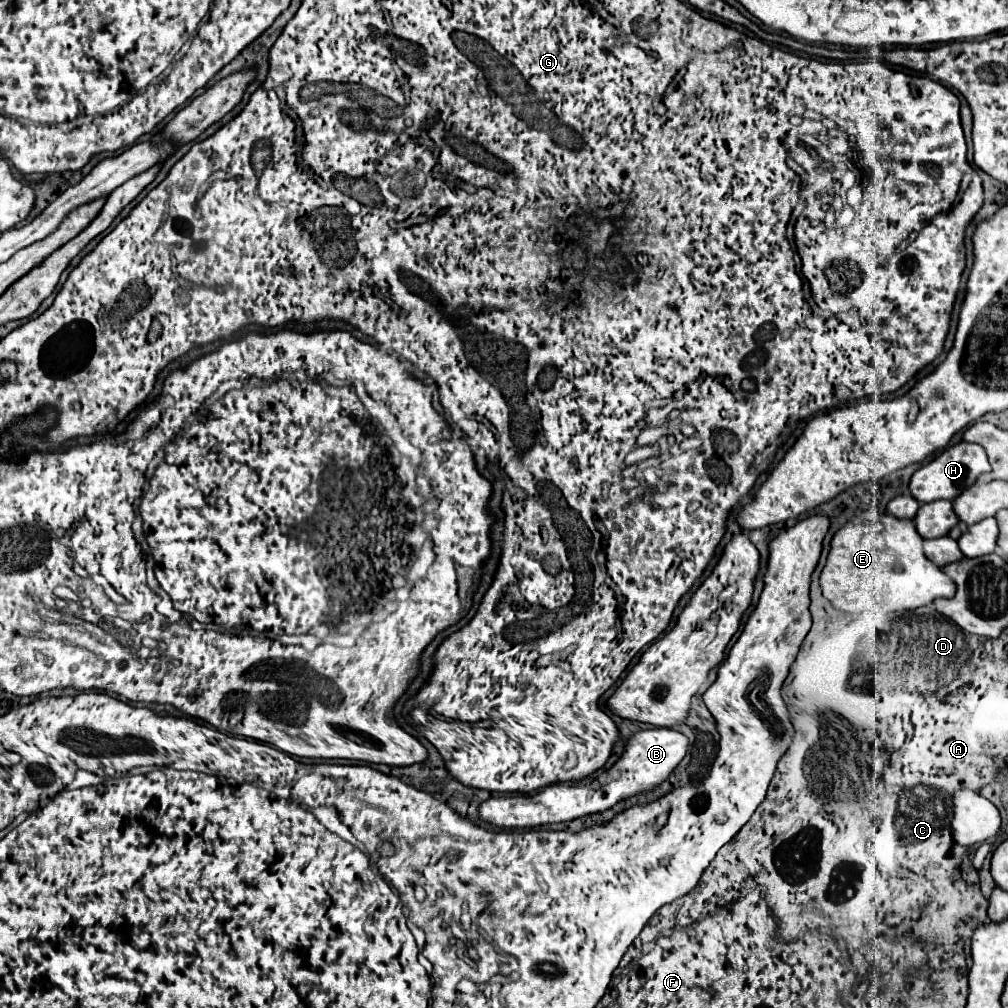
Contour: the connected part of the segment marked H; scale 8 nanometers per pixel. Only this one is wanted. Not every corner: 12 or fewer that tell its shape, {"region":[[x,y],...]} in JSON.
{"region":[[981,445],[943,449],[909,481],[919,503],[953,501],[989,471]]}

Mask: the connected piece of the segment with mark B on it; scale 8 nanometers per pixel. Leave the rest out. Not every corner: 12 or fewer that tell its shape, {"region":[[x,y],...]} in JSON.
{"region":[[673,729],[631,735],[589,785],[489,799],[481,819],[571,821],[663,783],[687,753]]}

